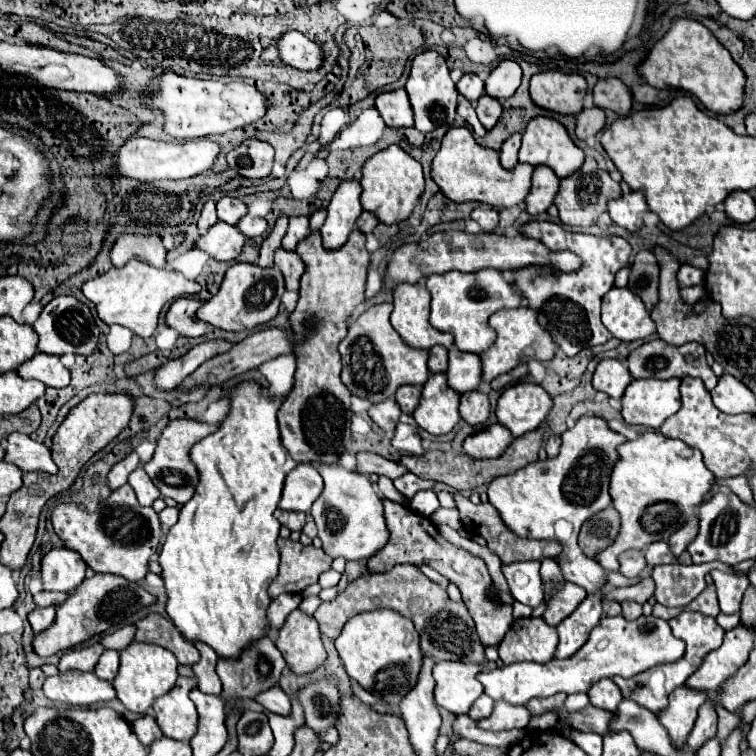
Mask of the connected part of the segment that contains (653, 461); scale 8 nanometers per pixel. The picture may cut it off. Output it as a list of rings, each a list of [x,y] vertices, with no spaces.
[[[656,430],[640,434],[638,440],[628,440],[620,446],[620,460],[614,464],[610,478],[610,496],[620,512],[622,530],[616,542],[596,556],[602,568],[618,570],[618,556],[630,548],[646,548],[656,540],[668,540],[694,516],[694,508],[706,500],[716,476],[704,466],[702,454],[686,446],[682,440],[672,440]]]

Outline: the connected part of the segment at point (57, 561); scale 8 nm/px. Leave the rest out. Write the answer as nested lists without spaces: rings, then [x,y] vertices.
[[[52,548],[42,558],[44,590],[72,592],[86,578],[86,562],[70,548]]]

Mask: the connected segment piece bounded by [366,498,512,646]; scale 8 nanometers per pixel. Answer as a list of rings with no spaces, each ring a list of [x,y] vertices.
[[[384,498],[384,518],[386,518],[386,524],[390,528],[388,548],[382,548],[376,556],[372,556],[372,560],[368,560],[368,564],[366,564],[366,570],[372,574],[374,572],[388,572],[396,564],[414,564],[414,566],[426,564],[426,566],[434,568],[436,572],[446,576],[448,582],[452,582],[460,588],[462,600],[464,600],[470,616],[474,618],[474,624],[476,624],[476,630],[478,630],[482,644],[484,646],[498,644],[512,626],[512,606],[502,604],[502,602],[492,598],[494,584],[492,584],[492,578],[488,574],[486,562],[480,556],[472,556],[468,550],[446,542],[428,518],[424,518],[424,516],[412,512],[410,508],[406,508],[398,502],[392,502],[388,498]]]

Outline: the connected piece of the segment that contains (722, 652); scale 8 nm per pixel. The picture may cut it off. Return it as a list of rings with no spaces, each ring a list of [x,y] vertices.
[[[736,626],[726,632],[720,648],[708,652],[700,664],[700,668],[686,680],[686,686],[698,692],[716,692],[718,686],[734,676],[738,668],[748,660],[750,650],[754,648],[754,632]]]

